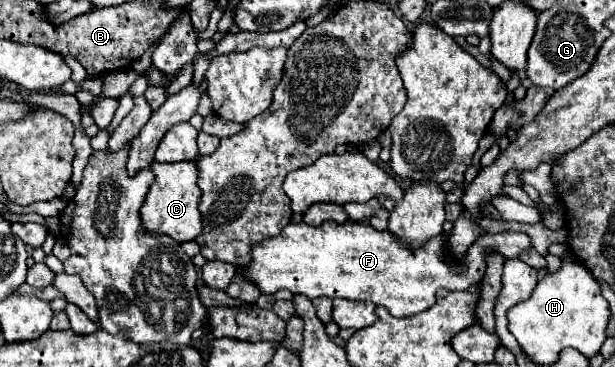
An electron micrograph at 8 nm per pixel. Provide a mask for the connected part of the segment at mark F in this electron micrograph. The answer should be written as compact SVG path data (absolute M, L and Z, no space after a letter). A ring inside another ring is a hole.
M304 221L300 223L288 223L280 235L268 237L262 243L252 243L250 249L250 261L240 267L240 273L244 279L254 283L260 293L264 295L274 295L280 289L288 289L292 295L306 295L308 299L316 297L342 297L342 299L352 299L352 301L370 301L374 305L384 305L394 317L412 317L420 311L426 311L436 303L436 291L438 289L449 289L451 291L469 291L468 289L482 279L486 273L486 259L482 255L484 249L494 249L494 251L526 251L532 247L530 237L526 233L496 233L496 235L484 235L478 239L474 247L470 247L464 263L466 263L466 273L456 275L446 263L442 263L442 257L446 255L444 249L444 235L438 235L438 239L432 239L430 243L422 245L422 249L404 249L394 235L388 231L376 231L370 225L360 225L360 223L334 223L334 221L324 221L320 227L306 225Z

